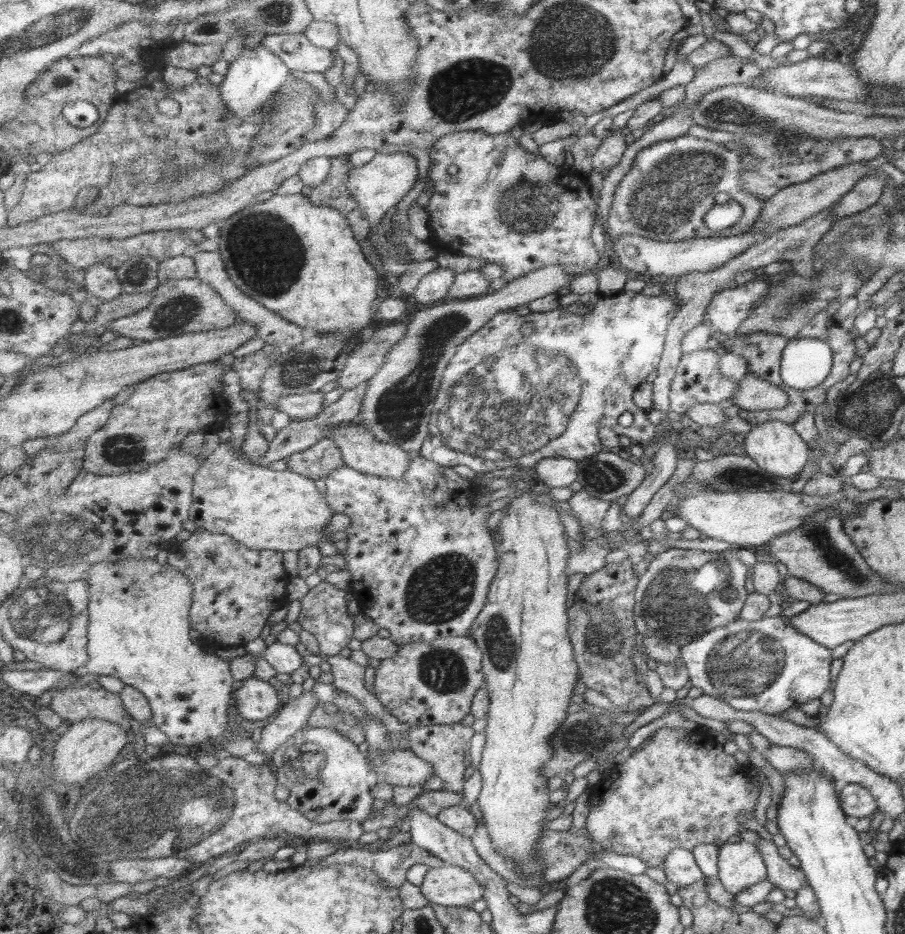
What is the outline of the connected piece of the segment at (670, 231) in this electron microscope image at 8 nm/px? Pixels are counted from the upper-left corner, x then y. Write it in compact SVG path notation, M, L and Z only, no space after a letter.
M688 135L641 150L631 173L625 176L617 188L605 231L611 239L627 234L667 242L709 238L709 229L702 223L702 217L709 208L715 206L713 198L718 192L726 192L731 201L743 208L739 221L719 234L733 236L748 230L760 217L764 200L757 199L741 188L740 180L746 166L740 156L738 152L727 150L721 143Z

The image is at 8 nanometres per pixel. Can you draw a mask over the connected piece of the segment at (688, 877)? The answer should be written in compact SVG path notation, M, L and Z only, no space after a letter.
M684 848L672 850L663 864L663 869L667 879L678 888L695 885L704 876L697 867L696 855L692 850Z

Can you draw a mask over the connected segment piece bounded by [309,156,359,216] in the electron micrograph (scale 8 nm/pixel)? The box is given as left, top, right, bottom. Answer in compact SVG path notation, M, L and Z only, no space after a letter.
M342 156L333 157L331 175L326 182L313 189L309 195L310 202L317 207L334 207L341 215L359 209L359 204L348 190L349 168L345 166Z

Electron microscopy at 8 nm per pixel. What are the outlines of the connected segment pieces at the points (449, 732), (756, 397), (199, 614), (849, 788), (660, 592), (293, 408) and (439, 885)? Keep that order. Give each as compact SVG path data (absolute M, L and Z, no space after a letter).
M453 723L427 725L411 728L411 750L422 760L435 765L435 774L445 782L445 791L465 794L465 774L467 774L467 751L475 731L471 725Z
M745 374L744 378L737 382L737 392L729 399L744 413L753 410L785 408L788 403L787 393L778 386L749 374Z
M211 531L193 532L179 543L178 550L168 554L167 563L175 570L181 571L192 583L194 601L190 610L192 629L209 640L224 644L226 647L244 647L261 636L261 630L267 620L278 608L290 602L288 586L291 577L283 564L282 550L251 550L245 543L239 542L228 534Z
M844 783L838 790L838 804L847 817L869 817L877 806L867 788L858 783Z
M670 548L668 551L654 550L651 553L649 570L639 578L637 604L635 605L637 631L647 638L661 637L667 641L687 646L706 633L733 623L740 614L749 590L745 589L745 578L750 578L749 566L729 550L705 552L694 549Z
M321 391L285 395L277 404L278 410L285 412L290 421L313 420L319 413L324 412L323 395Z
M451 864L431 867L419 887L425 898L442 906L471 907L485 896L485 887L469 869Z

